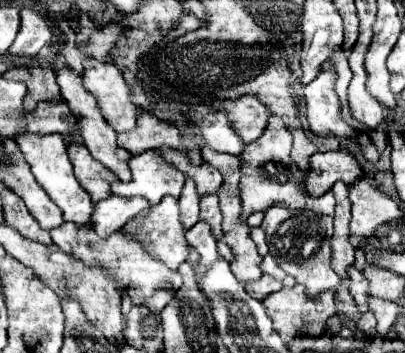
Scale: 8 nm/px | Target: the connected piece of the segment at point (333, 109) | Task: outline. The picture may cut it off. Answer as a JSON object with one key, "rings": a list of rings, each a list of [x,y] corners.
{"rings":[[[324,64],[322,72],[316,80],[304,86],[304,100],[306,100],[306,120],[308,128],[320,136],[338,136],[338,138],[354,138],[364,146],[364,156],[370,164],[376,164],[380,158],[378,148],[372,144],[368,134],[360,134],[352,130],[340,118],[340,102],[334,92],[336,72],[330,64]]]}

